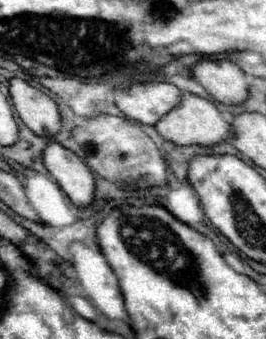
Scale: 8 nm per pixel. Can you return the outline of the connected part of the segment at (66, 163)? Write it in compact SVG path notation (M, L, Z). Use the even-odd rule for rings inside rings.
M49 144L43 152L43 162L49 174L59 182L63 192L77 208L85 208L95 200L95 178L87 164L63 148L61 144Z

